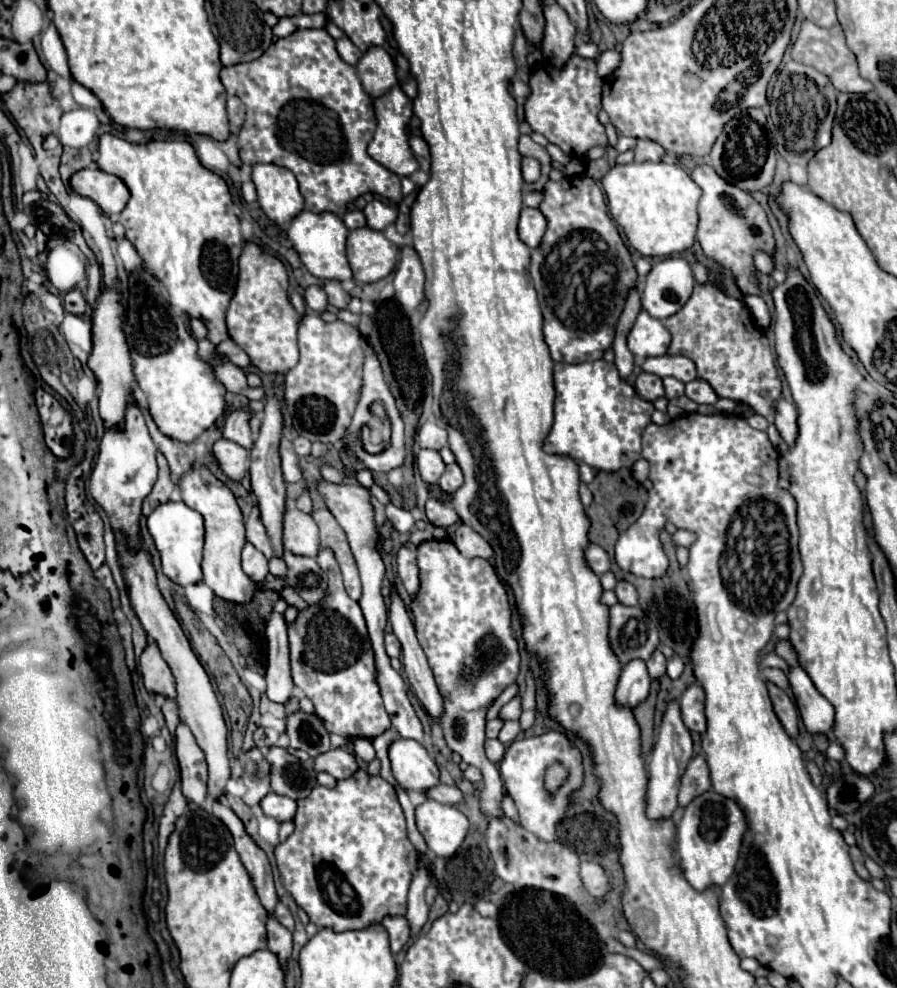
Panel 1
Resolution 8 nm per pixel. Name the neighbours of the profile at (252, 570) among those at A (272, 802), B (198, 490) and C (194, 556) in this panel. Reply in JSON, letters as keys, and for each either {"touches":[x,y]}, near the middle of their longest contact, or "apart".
{"A":"apart","B":{"touches":[242,566]},"C":"apart"}

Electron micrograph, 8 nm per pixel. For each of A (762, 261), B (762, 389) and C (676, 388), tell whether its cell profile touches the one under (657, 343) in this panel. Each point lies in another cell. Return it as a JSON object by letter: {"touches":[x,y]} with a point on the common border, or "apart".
{"A":"apart","B":{"touches":[669,334]},"C":"apart"}

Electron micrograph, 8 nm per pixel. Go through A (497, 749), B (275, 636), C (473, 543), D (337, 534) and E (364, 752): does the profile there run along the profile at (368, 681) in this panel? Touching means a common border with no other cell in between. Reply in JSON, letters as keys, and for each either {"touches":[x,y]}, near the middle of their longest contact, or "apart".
{"A":"apart","B":{"touches":[289,658]},"C":"apart","D":{"touches":[341,573]},"E":{"touches":[362,737]}}

